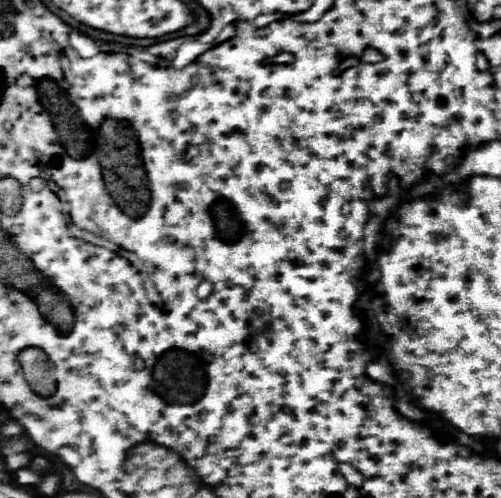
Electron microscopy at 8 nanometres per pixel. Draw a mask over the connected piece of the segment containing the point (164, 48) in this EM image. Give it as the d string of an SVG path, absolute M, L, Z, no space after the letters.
M179 37L147 47L147 51L153 56L160 57L166 60L173 60L175 58L178 48L188 40L188 37Z

